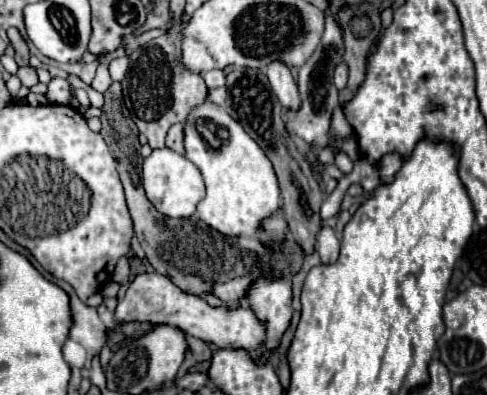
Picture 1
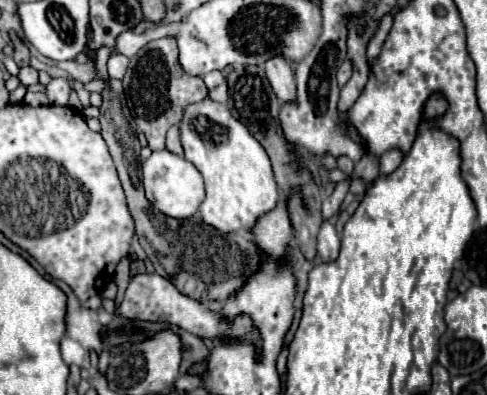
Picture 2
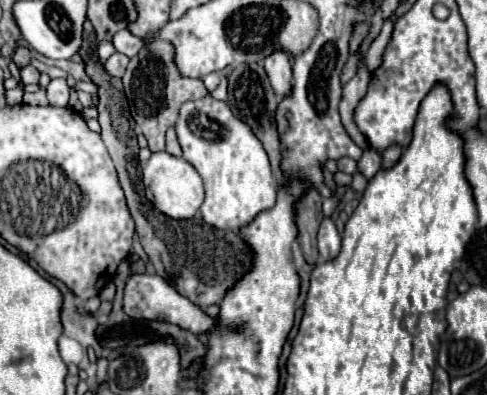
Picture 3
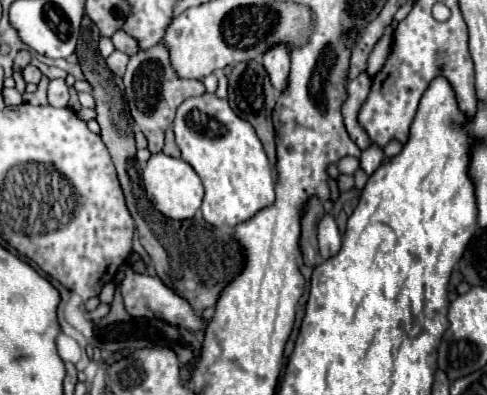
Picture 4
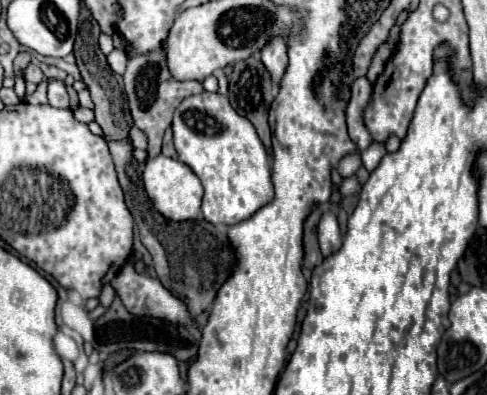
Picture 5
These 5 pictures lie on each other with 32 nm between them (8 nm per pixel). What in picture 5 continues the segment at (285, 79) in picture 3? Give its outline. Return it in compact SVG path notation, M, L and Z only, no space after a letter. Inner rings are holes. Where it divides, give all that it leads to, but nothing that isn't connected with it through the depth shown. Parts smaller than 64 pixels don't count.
M272 38L262 50L262 64L268 68L274 86L280 86L284 72L288 68L288 46L284 38Z

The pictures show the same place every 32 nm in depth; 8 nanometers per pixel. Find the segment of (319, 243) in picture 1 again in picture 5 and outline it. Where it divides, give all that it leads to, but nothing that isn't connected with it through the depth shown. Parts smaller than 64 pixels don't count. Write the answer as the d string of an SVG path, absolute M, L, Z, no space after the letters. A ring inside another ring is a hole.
M330 210L324 212L324 216L318 224L318 242L320 242L320 250L322 250L324 258L332 256L342 246L342 236L340 236L338 222L336 222L334 212L330 212Z

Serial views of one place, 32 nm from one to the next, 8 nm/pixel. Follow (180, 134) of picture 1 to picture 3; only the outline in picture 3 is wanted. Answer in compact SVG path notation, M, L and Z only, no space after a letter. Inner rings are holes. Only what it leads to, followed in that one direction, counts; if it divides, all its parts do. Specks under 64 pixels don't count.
M170 128L166 132L166 150L172 154L172 156L182 156L182 148L178 144L178 136L176 136L176 128Z

